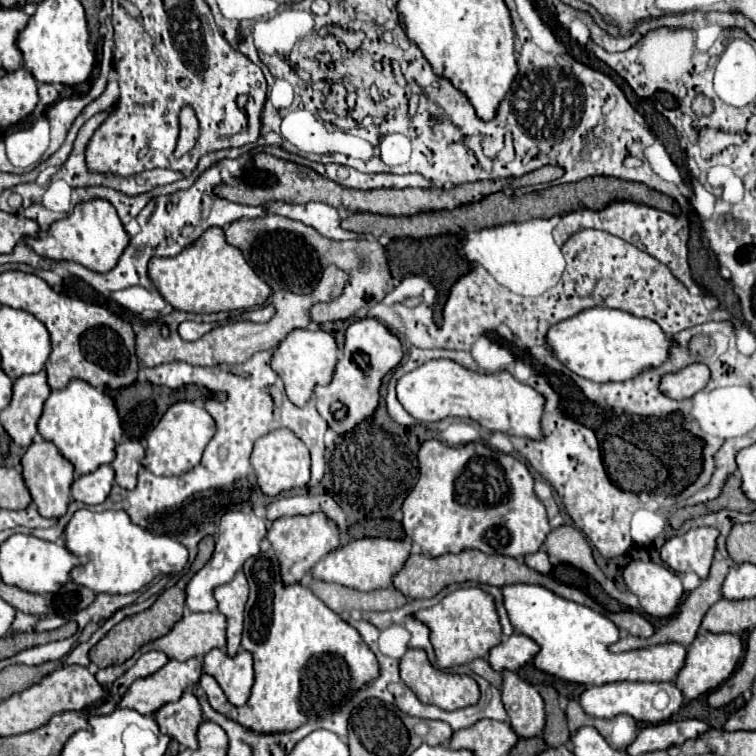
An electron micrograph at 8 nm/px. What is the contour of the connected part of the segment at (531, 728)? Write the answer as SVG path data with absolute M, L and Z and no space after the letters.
M503 670L501 700L509 716L509 724L519 738L533 738L543 732L545 710L539 692L515 672Z

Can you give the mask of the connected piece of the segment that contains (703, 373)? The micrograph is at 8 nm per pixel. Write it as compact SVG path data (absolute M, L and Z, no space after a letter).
M689 364L679 372L669 372L661 376L659 390L675 400L691 398L699 388L705 388L709 380L709 368L705 364Z

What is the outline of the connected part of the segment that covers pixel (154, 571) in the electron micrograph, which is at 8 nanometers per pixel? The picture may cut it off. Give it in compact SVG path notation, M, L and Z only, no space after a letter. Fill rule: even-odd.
M77 510L65 526L65 548L75 556L85 556L87 562L75 566L71 578L95 594L131 594L149 584L157 574L181 572L187 564L187 548L183 544L135 526L119 510Z

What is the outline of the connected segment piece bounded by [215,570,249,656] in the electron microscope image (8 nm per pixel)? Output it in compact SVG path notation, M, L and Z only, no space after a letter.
M243 570L237 572L237 576L223 586L215 588L215 600L219 602L219 612L227 618L227 654L235 656L241 642L241 630L243 630L243 608L247 602L249 586Z

